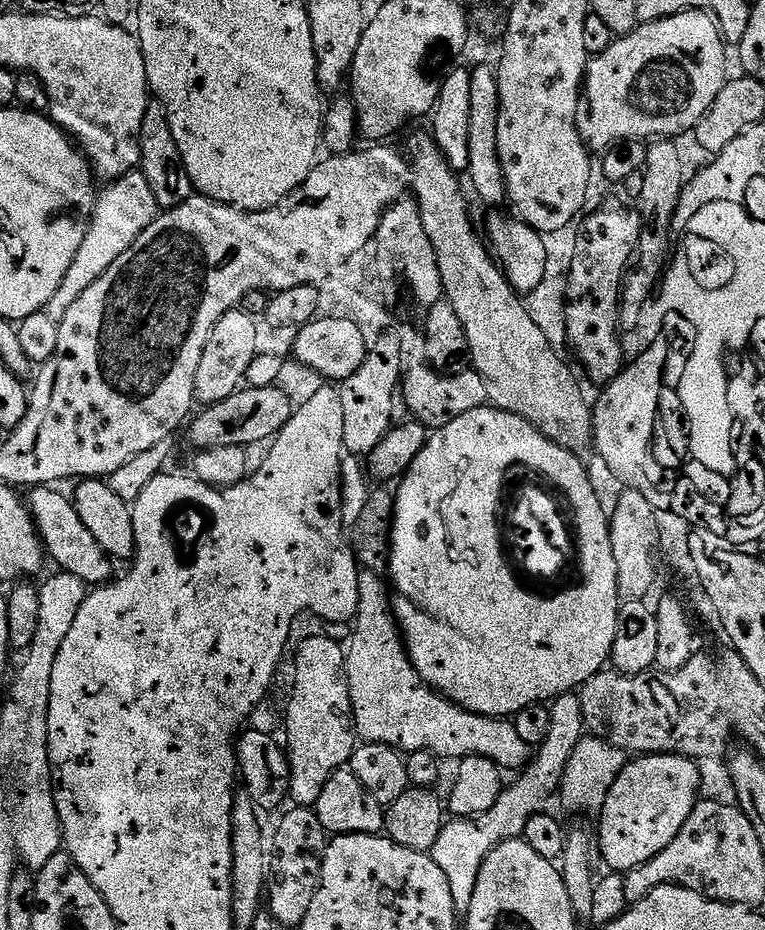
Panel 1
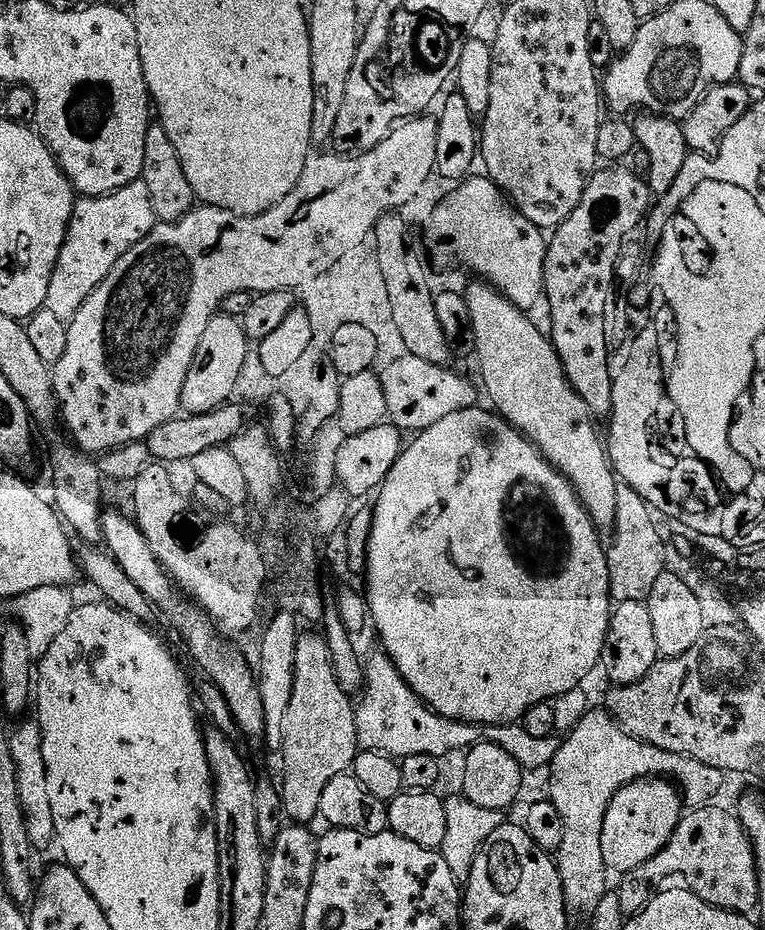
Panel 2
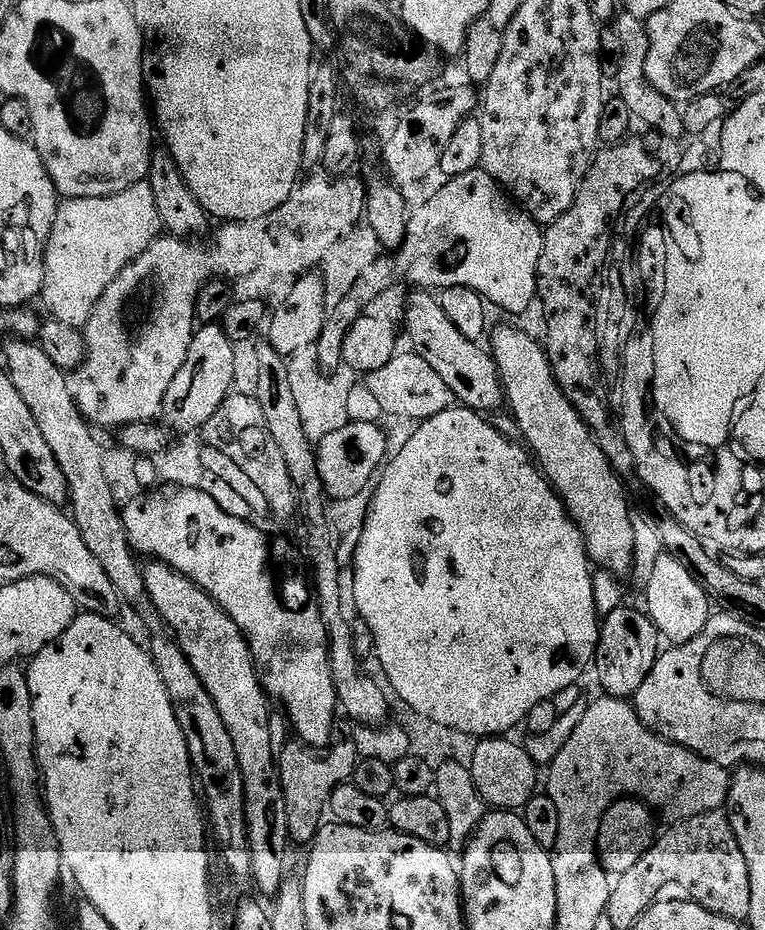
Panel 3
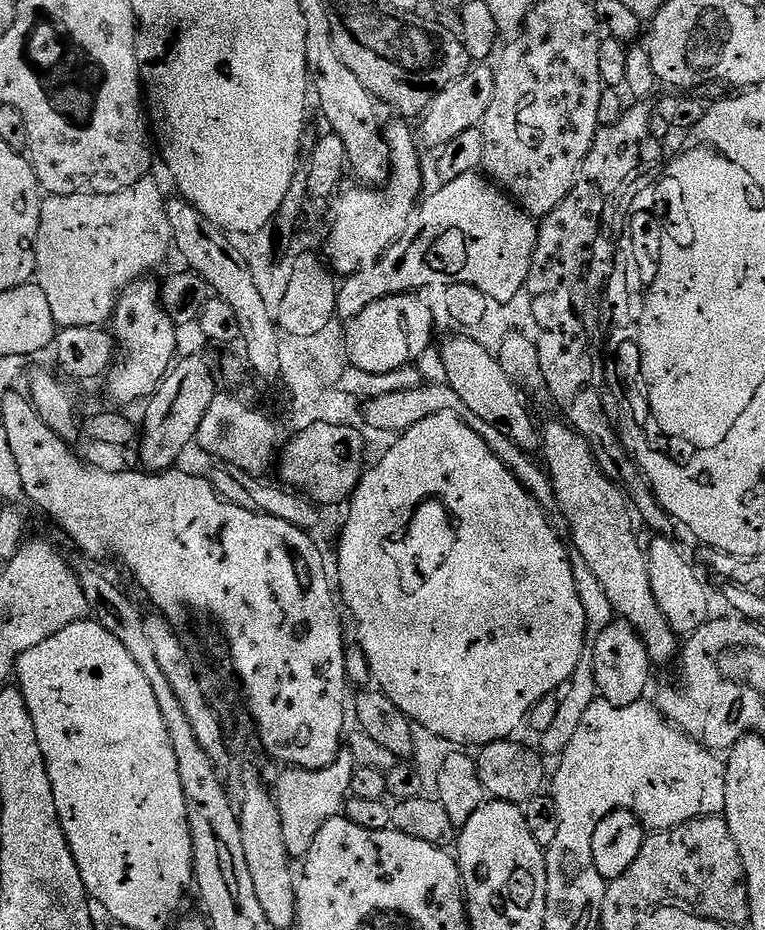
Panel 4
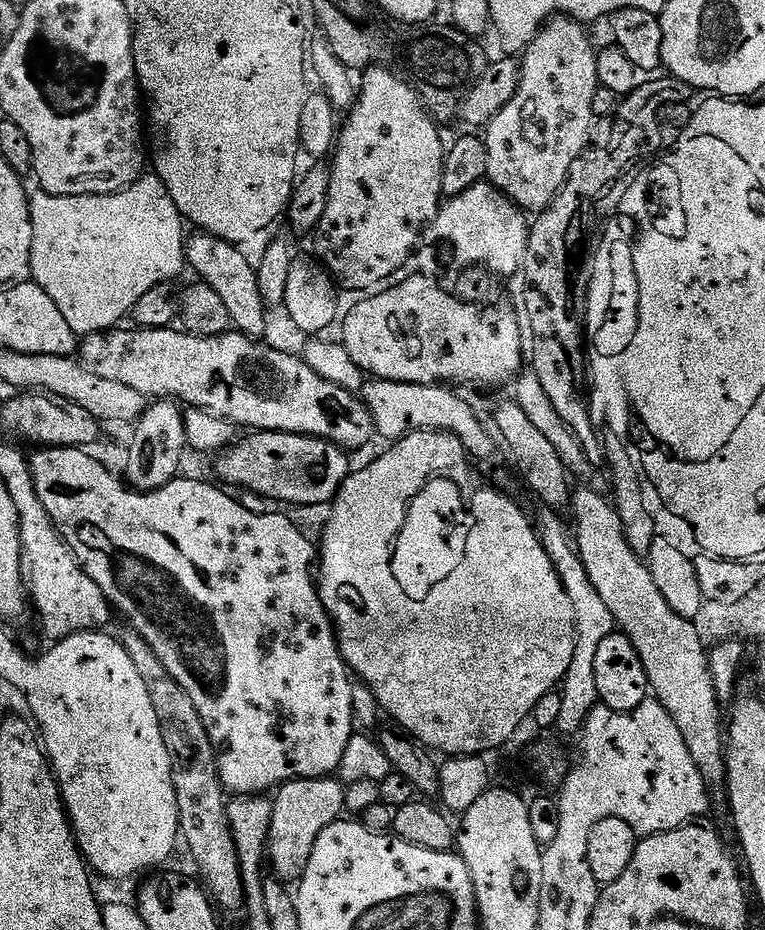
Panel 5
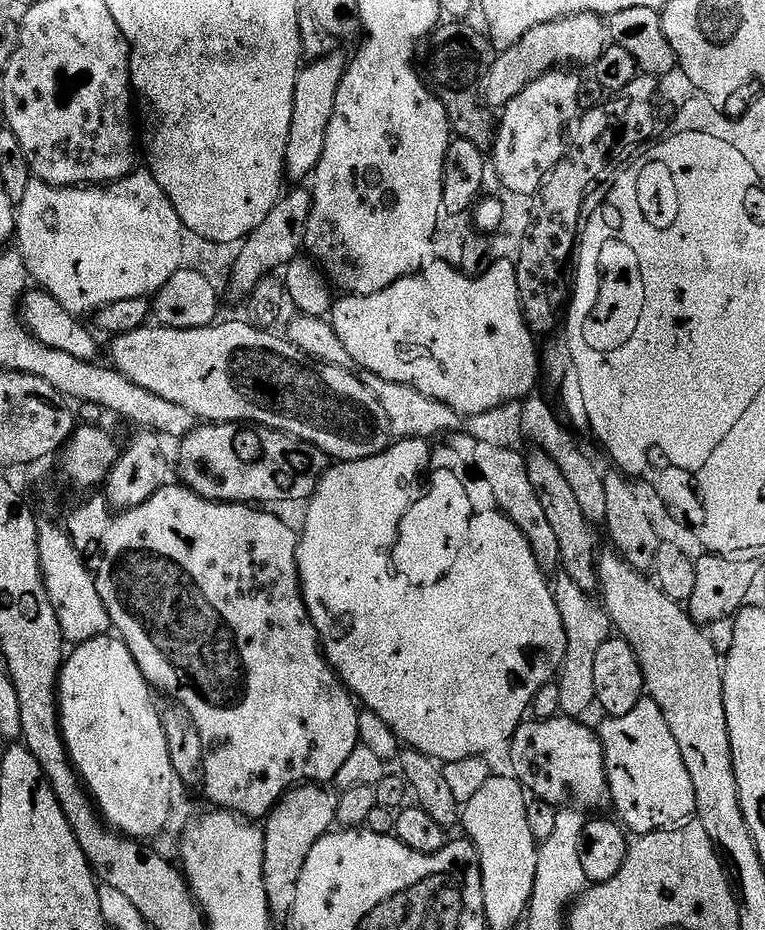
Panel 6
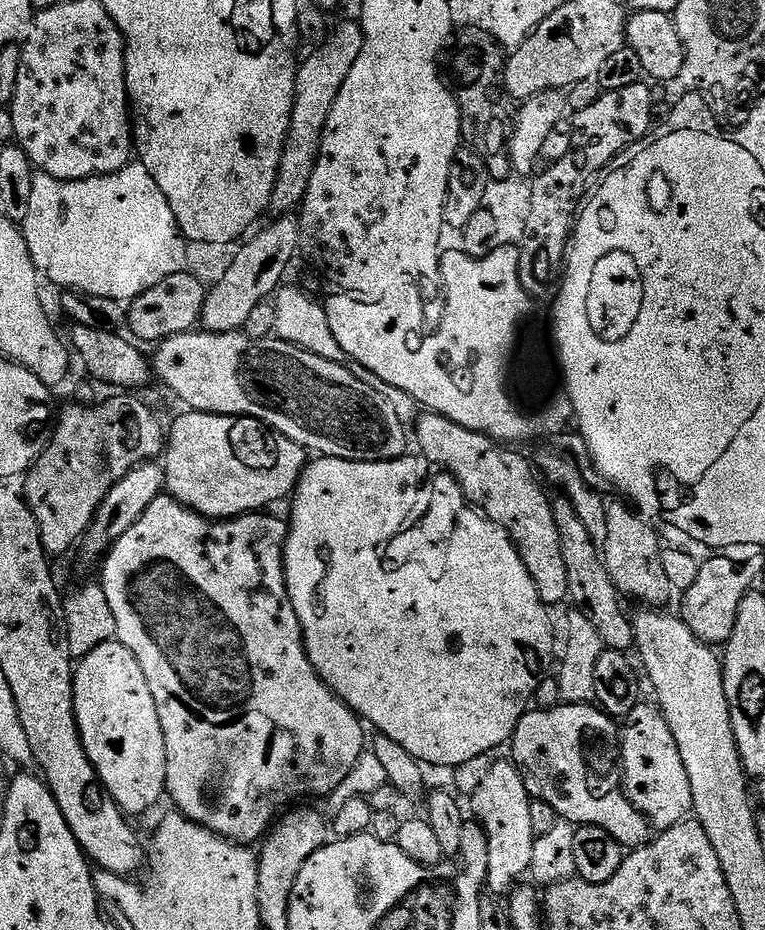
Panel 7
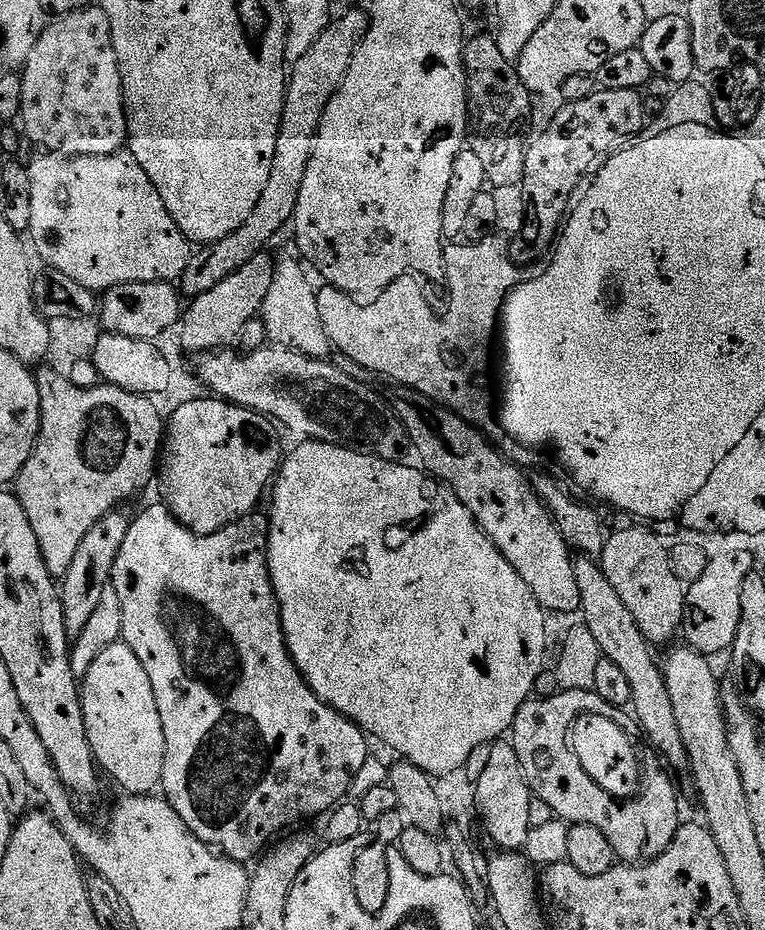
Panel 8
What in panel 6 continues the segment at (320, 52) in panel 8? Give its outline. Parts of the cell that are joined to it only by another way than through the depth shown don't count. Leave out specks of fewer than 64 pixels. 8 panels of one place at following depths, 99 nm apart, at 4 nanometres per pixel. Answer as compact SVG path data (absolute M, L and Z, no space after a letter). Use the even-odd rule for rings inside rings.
M321 55L319 60L305 63L301 67L300 77L296 79L294 118L290 122L290 138L284 163L287 179L296 180L292 182L307 181L316 171L322 158L322 150L326 150L326 130L330 126L330 114L334 114L338 86L342 82L346 67L346 60L342 57L328 55Z

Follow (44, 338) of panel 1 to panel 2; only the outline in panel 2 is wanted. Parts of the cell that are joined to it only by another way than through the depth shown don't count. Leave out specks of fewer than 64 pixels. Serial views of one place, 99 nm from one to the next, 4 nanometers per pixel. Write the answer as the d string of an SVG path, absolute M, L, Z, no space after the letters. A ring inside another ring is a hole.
M143 178L105 196L77 199L62 254L58 256L54 274L50 278L50 290L44 303L46 310L35 312L26 324L30 342L34 345L34 351L41 356L42 362L54 366L62 358L62 354L66 354L66 322L72 321L74 314L82 310L82 302L86 302L86 298L90 298L90 294L98 290L106 274L114 270L118 258L138 246L138 242L142 242L142 238L146 238L146 234L150 234L157 223L150 192Z

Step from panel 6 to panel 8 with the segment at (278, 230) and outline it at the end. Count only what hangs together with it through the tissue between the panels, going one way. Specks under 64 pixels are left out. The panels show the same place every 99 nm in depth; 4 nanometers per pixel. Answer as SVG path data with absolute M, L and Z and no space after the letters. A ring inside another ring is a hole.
M261 254L218 282L214 290L206 290L206 294L195 297L182 316L182 327L179 329L181 342L190 351L200 352L199 354L231 349L239 341L246 322L257 319L258 313L263 309L275 273L276 260L268 257L268 254Z

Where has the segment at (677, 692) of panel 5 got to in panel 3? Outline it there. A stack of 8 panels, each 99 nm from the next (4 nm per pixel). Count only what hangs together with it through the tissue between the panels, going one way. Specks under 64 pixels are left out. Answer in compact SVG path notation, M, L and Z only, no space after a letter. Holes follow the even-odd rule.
M520 328L494 332L490 351L504 387L507 411L519 426L523 443L530 449L539 471L560 494L568 515L580 526L589 560L603 571L624 578L632 564L637 563L638 539L638 528L634 520L632 524L632 512L628 509L630 496L625 481L610 466L578 410L570 406L570 398L562 394L543 343Z

